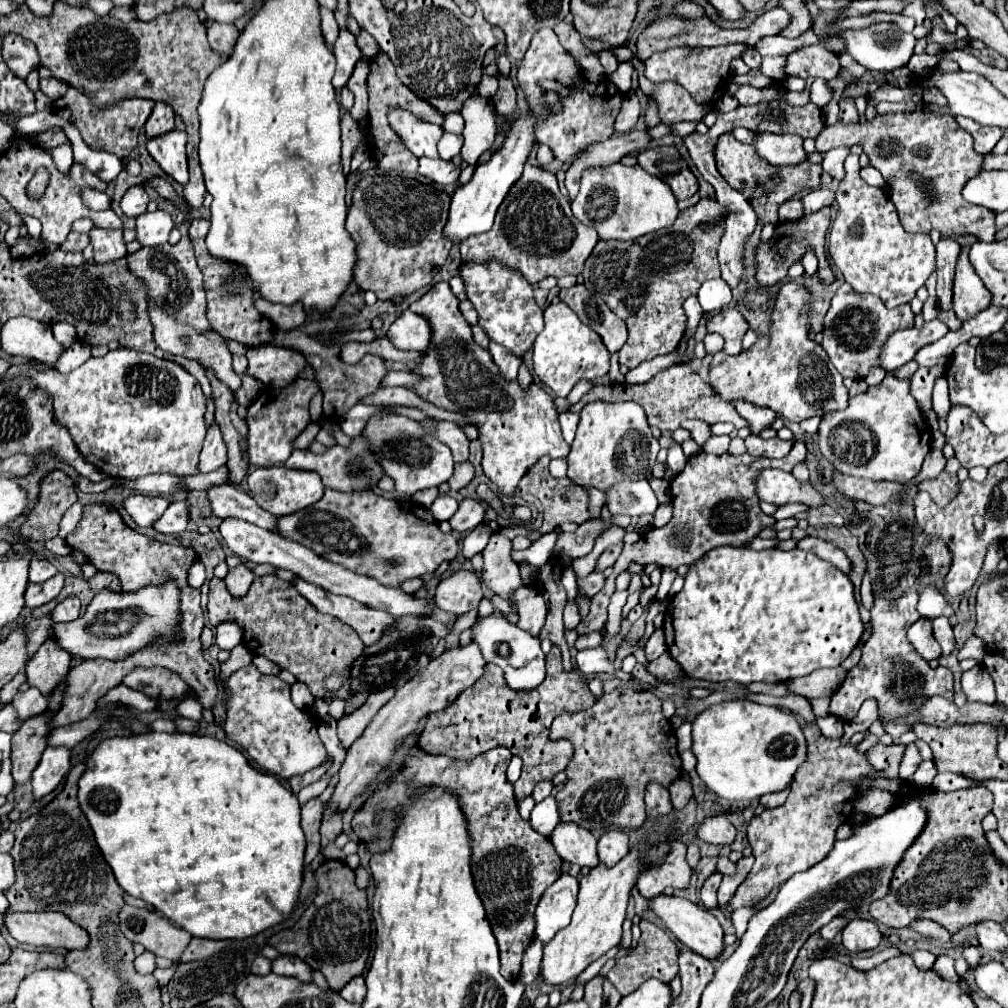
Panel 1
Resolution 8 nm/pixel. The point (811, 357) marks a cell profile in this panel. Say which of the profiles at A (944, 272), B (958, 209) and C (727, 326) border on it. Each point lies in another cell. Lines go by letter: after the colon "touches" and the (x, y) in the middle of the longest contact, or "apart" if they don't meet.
A: apart
B: apart
C: touches (732, 355)

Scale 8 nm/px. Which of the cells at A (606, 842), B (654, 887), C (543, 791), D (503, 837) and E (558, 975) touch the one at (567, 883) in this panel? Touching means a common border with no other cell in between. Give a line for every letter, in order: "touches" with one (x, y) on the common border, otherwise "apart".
A: apart
B: apart
C: apart
D: touches (537, 904)
E: touches (571, 917)

